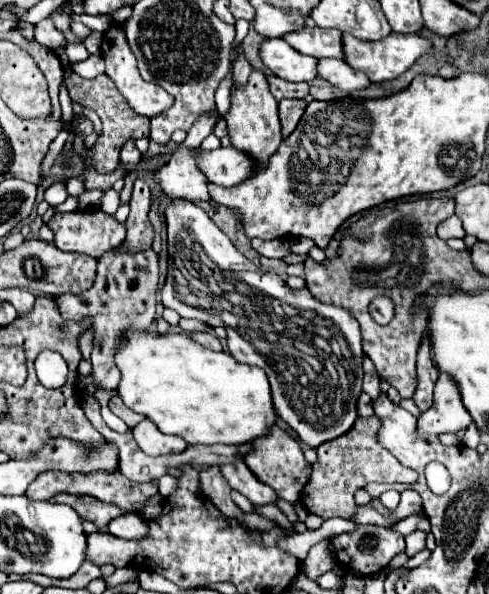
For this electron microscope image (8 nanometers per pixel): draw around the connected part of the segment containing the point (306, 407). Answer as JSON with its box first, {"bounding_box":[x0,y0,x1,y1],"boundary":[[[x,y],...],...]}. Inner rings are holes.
{"bounding_box":[162,199,362,447],"boundary":[[[172,199],[166,205],[164,215],[170,255],[168,277],[162,287],[164,307],[174,309],[180,317],[204,321],[210,327],[224,327],[228,333],[230,355],[240,363],[256,365],[266,371],[276,413],[300,435],[306,445],[318,447],[344,435],[358,417],[356,399],[362,391],[362,337],[358,321],[352,319],[352,315],[342,307],[316,301],[308,289],[290,289],[286,281],[274,271],[258,269],[234,247],[228,235],[206,215],[206,211],[192,201]],[[284,307],[308,311],[308,319],[288,319]],[[314,335],[322,335],[326,339],[326,347],[314,347]]]}

